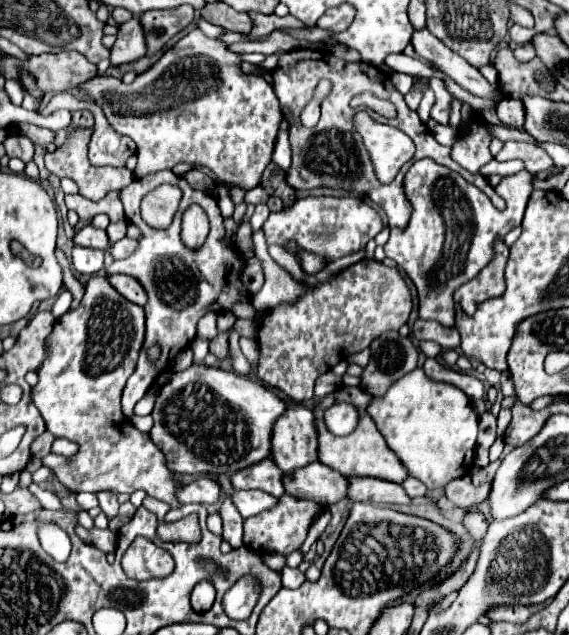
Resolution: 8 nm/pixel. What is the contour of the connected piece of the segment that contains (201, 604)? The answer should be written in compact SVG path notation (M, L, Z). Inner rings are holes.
M202 580L194 586L192 590L192 608L196 612L204 612L204 610L210 610L210 606L214 604L214 596L216 596L216 590L214 590L214 584L208 582L208 580Z

